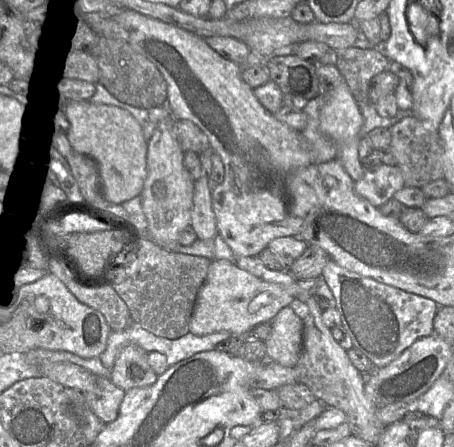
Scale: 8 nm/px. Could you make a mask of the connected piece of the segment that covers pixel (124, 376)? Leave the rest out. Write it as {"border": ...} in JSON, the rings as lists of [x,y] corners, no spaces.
{"border":[[[137,345],[122,348],[111,368],[110,381],[126,392],[154,384],[158,375],[150,367],[147,354]]]}

